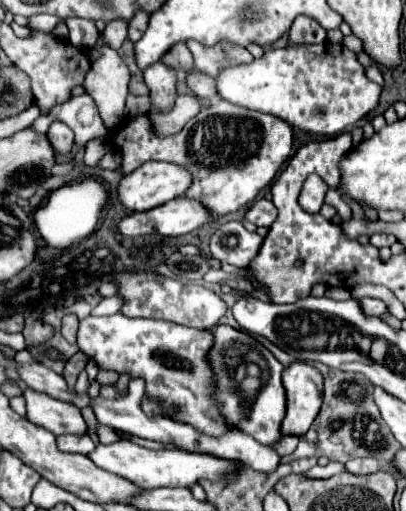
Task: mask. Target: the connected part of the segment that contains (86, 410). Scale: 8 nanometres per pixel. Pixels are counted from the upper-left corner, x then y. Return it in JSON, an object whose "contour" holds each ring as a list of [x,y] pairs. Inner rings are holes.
{"contour":[[[84,407],[81,410],[81,414],[88,426],[88,435],[91,437],[91,439],[93,440],[93,442],[95,443],[95,445],[99,445],[99,439],[98,439],[98,435],[97,435],[97,424],[98,421],[92,411],[92,409],[90,407]]]}

